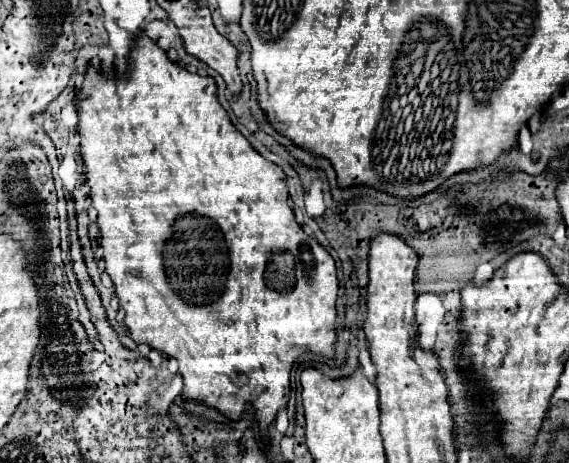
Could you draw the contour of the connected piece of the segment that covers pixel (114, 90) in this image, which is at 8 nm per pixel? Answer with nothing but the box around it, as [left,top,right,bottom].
[75,35,339,439]

